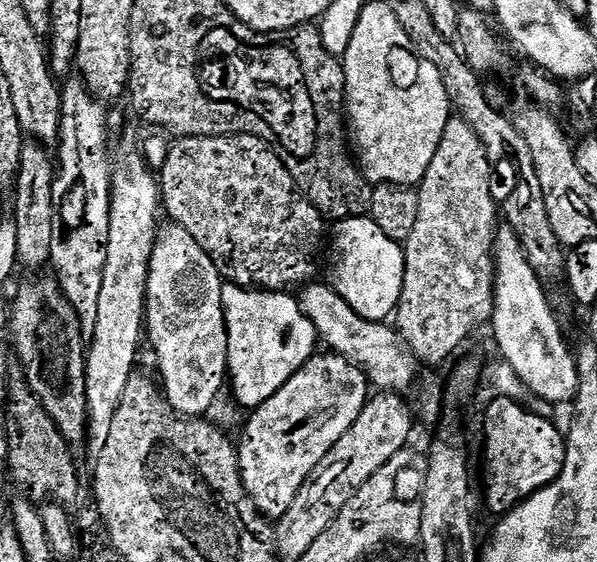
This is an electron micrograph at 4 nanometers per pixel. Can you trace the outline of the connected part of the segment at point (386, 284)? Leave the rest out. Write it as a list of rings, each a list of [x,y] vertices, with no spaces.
[[[354,215],[345,220],[337,220],[334,228],[336,233],[332,232],[330,236],[332,287],[339,296],[346,298],[346,302],[362,318],[387,321],[400,305],[404,285],[403,247],[384,234],[368,216]]]

